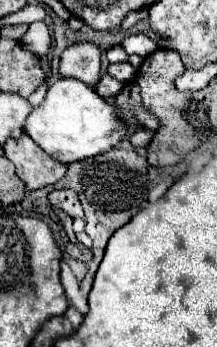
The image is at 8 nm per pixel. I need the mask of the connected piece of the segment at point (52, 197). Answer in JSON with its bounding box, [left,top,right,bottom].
[48,190,84,220]

